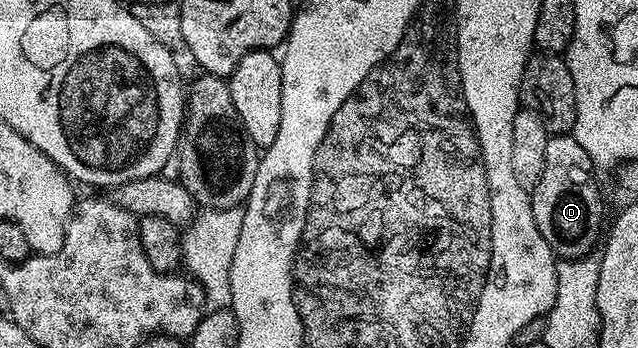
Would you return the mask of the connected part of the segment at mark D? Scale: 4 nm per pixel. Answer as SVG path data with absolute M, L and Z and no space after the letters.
M551 135L547 138L547 146L545 147L545 167L541 171L541 175L537 179L535 188L530 190L529 196L531 198L531 210L533 211L533 219L537 223L537 231L541 231L541 235L545 239L545 243L549 243L551 252L555 254L559 259L578 259L580 257L586 257L592 252L591 249L600 240L601 234L605 229L605 221L603 225L603 197L599 194L599 185L591 178L593 166L589 155L585 155L585 147L581 147L581 143L577 143L577 139L573 135Z

